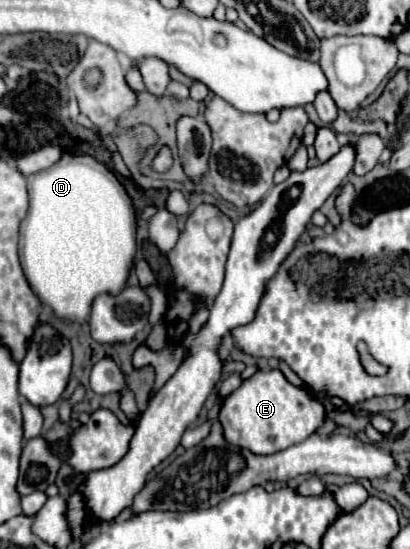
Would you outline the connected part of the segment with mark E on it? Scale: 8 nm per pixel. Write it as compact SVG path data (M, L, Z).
M259 370L249 380L243 380L243 384L233 394L227 396L225 404L219 410L217 420L223 428L223 436L225 436L225 440L229 440L229 444L249 448L253 454L273 454L273 452L285 450L285 448L309 438L323 424L325 408L323 408L321 400L317 400L315 396L309 394L309 390L289 384L285 380L285 376L281 374L281 370Z

